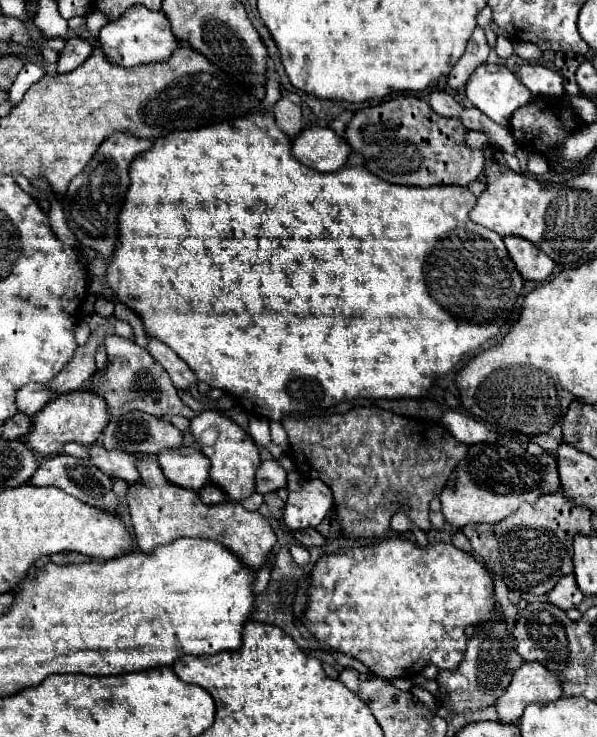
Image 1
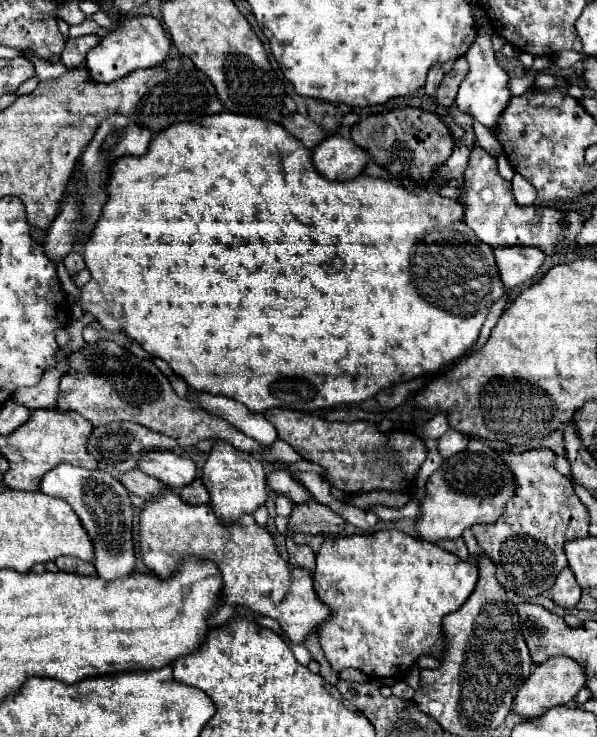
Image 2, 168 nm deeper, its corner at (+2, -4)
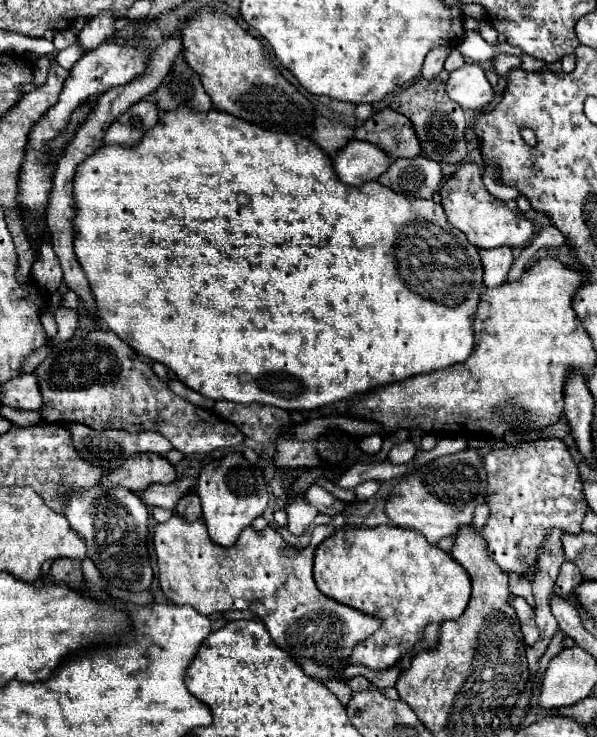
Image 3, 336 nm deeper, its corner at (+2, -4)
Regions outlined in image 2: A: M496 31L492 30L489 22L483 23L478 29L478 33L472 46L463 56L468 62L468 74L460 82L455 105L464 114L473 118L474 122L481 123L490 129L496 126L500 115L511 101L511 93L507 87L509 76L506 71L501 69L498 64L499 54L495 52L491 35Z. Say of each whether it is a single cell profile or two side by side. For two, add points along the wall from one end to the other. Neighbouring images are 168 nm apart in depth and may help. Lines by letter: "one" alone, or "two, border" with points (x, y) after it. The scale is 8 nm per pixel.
A: one

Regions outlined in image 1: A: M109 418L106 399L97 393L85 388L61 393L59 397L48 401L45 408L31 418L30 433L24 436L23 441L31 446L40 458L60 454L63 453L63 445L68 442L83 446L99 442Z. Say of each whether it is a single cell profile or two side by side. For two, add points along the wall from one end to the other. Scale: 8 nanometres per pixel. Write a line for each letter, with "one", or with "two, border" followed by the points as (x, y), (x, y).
A: one

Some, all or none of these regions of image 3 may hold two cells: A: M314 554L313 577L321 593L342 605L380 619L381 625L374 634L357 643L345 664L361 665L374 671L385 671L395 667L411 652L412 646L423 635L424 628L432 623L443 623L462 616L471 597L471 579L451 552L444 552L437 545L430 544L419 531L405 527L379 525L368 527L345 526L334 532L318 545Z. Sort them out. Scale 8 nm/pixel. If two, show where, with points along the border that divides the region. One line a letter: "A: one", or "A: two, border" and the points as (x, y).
A: one

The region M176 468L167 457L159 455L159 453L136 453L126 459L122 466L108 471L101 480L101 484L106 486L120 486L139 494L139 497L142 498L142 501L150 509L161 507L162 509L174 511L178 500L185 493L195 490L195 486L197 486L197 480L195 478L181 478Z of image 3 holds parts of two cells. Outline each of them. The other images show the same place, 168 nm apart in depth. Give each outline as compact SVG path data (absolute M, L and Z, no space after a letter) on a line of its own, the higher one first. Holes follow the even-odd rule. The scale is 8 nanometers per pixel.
M136 453L126 459L122 466L108 471L101 484L120 486L139 494L149 484L176 481L180 477L176 468L167 457L159 453Z
M191 477L176 478L172 483L149 484L146 489L139 492L139 497L148 507L161 507L162 509L175 510L178 500L189 491L195 490L197 480Z

